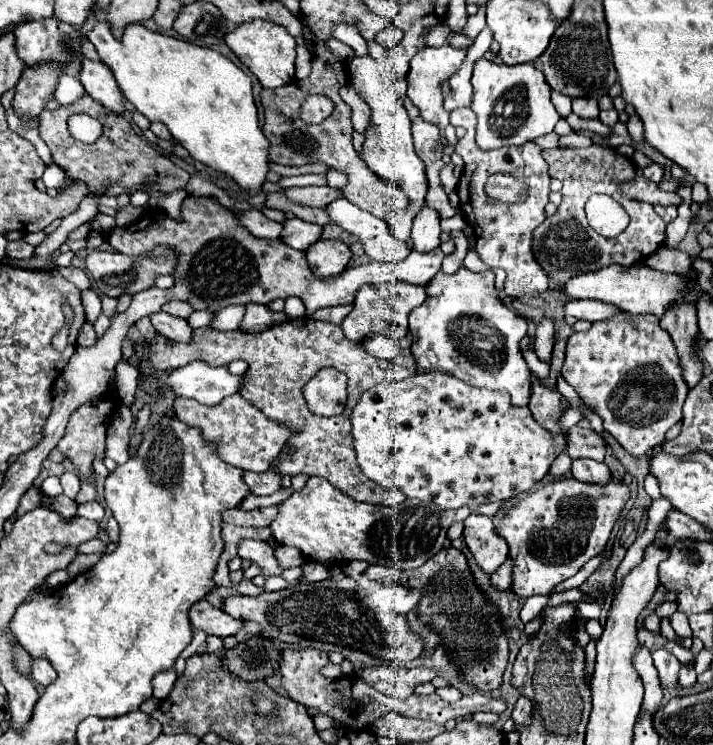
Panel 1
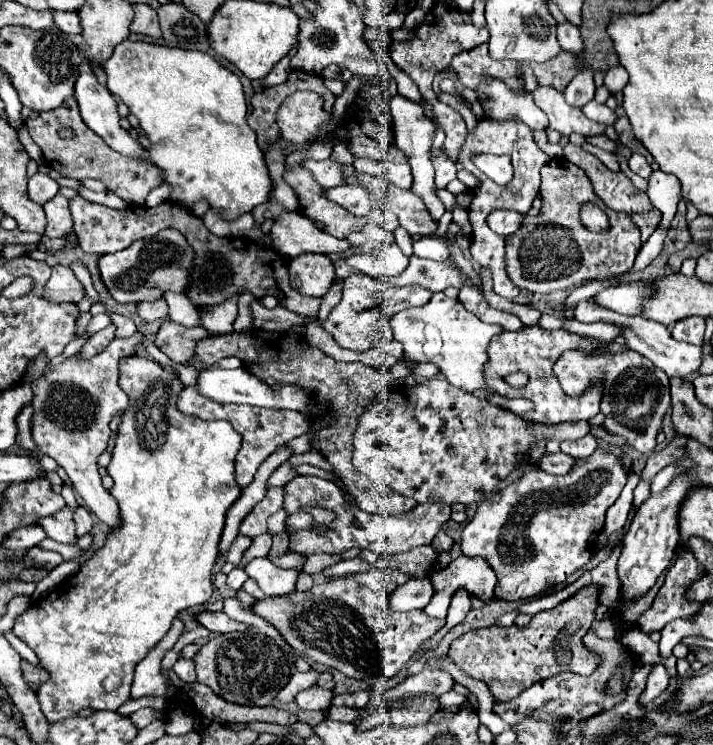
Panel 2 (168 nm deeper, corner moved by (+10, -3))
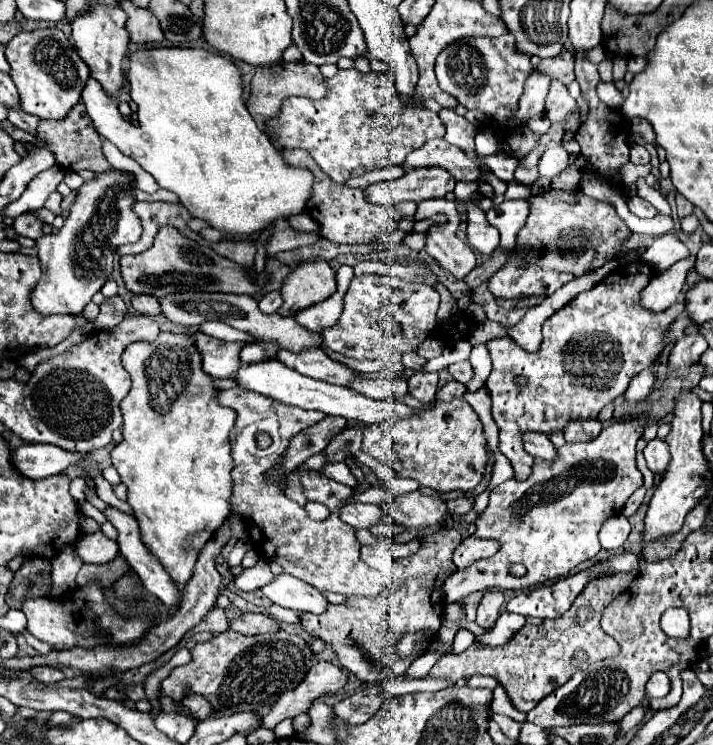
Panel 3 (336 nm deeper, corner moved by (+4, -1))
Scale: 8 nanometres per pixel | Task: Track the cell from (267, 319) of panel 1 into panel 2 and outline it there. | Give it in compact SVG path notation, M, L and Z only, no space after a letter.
M260 301L252 303L252 315L254 315L254 327L256 329L264 329L264 331L286 331L288 327L294 325L304 325L310 323L312 319L302 317L294 311L288 311L286 307L278 305L274 309L266 309Z

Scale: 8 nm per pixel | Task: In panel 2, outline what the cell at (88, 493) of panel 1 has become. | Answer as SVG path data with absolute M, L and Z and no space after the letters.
M64 507L62 511L40 519L40 527L46 531L46 535L58 543L76 543L76 533L74 533L74 521L72 521L72 509Z

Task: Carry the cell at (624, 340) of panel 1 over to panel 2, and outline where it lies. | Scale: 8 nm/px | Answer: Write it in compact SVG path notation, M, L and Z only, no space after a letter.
M566 351L554 363L554 375L570 397L580 395L594 383L600 383L604 391L602 413L606 415L606 429L612 435L622 435L630 447L644 455L656 451L656 435L662 431L662 419L670 409L670 385L668 375L654 367L650 359L636 351L590 357L584 357L580 351Z

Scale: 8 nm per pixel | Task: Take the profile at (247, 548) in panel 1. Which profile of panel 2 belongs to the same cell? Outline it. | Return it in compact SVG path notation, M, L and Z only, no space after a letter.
M266 557L252 559L244 567L244 571L248 573L248 577L256 579L256 583L260 585L266 597L282 597L282 595L294 593L296 579L300 575L296 569L282 569L282 567L272 565Z

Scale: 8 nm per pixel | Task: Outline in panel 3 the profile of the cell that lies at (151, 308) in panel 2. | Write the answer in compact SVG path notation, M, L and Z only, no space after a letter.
M136 295L132 297L132 307L142 313L142 315L160 315L162 309L160 309L160 301L156 297L150 297L150 295Z

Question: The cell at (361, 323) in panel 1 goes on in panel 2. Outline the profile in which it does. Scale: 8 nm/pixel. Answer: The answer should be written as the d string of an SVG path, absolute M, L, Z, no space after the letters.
M350 275L344 281L342 289L342 301L332 309L326 321L322 321L322 327L326 333L334 337L334 341L350 351L368 351L372 347L378 347L386 341L392 341L392 327L390 319L398 311L404 311L408 307L418 307L428 303L432 297L432 291L416 285L398 287L392 283L384 283L380 279L368 277L368 275Z

